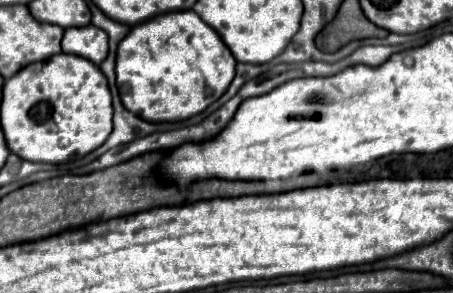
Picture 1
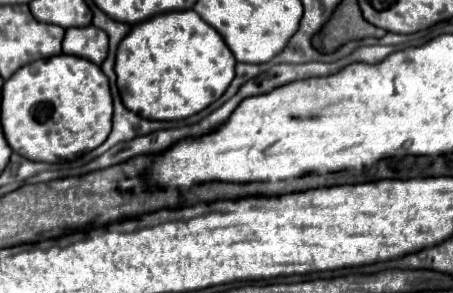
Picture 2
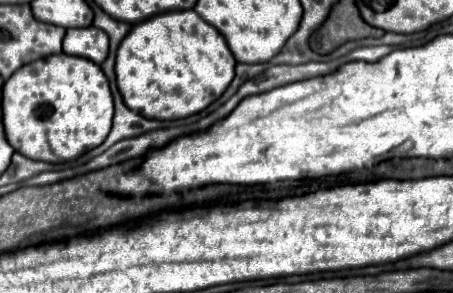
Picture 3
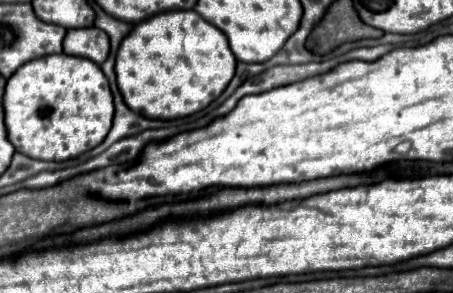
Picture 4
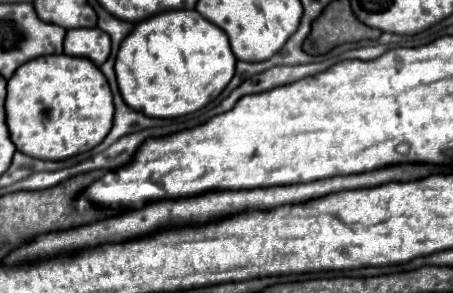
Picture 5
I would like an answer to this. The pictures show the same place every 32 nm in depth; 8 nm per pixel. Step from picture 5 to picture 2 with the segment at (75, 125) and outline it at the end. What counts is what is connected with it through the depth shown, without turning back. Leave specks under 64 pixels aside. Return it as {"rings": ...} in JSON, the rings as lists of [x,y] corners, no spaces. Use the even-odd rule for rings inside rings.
{"rings":[[[56,54],[48,60],[36,60],[26,64],[12,78],[4,82],[6,100],[2,100],[2,128],[12,152],[24,156],[26,160],[36,162],[66,162],[74,160],[94,148],[98,148],[112,130],[112,96],[108,78],[100,70],[100,66],[90,60],[82,60],[80,56]]]}

